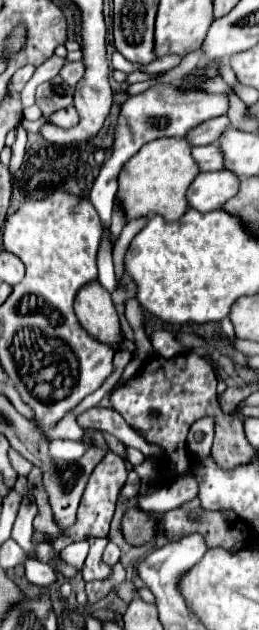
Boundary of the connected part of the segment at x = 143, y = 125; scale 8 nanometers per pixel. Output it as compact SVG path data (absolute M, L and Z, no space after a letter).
M157 83L151 85L147 91L129 97L119 111L119 119L115 123L113 131L113 147L111 155L105 159L91 191L89 201L101 215L101 221L105 227L111 225L111 213L113 213L113 199L117 193L117 179L121 173L121 167L149 141L155 141L159 137L185 137L193 127L227 115L229 111L229 93L207 93L201 89L185 89L181 85L173 83Z

